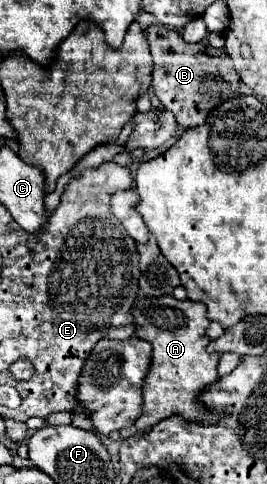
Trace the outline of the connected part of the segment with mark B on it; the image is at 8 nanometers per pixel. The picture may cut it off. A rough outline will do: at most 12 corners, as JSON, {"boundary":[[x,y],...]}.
{"boundary":[[148,29],[152,87],[182,127],[240,95],[224,51]]}

